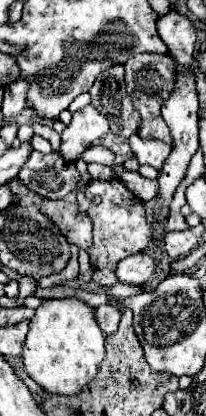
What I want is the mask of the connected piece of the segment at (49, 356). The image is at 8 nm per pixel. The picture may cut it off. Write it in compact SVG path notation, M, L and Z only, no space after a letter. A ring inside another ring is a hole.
M79 297L43 299L35 317L29 321L29 333L21 351L29 377L47 393L75 395L97 373L99 363L105 357L105 335L97 325L93 307Z

